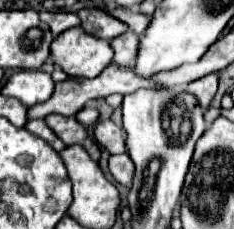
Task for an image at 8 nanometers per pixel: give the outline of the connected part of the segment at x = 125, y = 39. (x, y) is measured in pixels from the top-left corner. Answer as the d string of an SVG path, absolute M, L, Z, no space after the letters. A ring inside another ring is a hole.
M126 31L114 37L112 39L112 49L114 49L112 63L124 65L124 67L134 65L134 57L138 55L138 41L140 41L140 35L136 35L134 31Z

